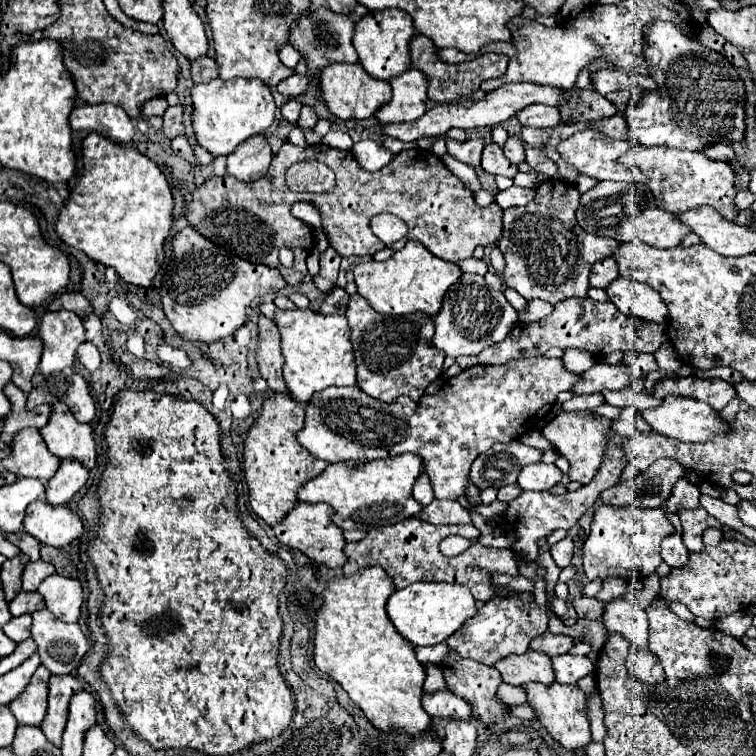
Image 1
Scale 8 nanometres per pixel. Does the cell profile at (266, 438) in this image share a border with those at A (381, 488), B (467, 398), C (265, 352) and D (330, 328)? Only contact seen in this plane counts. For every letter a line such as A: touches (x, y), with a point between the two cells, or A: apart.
A: touches (309, 480)
B: touches (303, 445)
C: touches (281, 391)
D: touches (296, 399)

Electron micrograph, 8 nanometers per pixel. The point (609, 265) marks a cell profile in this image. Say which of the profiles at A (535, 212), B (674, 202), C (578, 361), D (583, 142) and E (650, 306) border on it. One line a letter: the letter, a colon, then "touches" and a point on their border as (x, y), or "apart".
A: touches (591, 268)
B: apart
C: apart
D: apart
E: touches (612, 281)

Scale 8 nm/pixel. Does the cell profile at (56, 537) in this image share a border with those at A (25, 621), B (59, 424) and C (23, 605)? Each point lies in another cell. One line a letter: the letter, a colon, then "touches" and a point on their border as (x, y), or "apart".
A: apart
B: apart
C: apart

